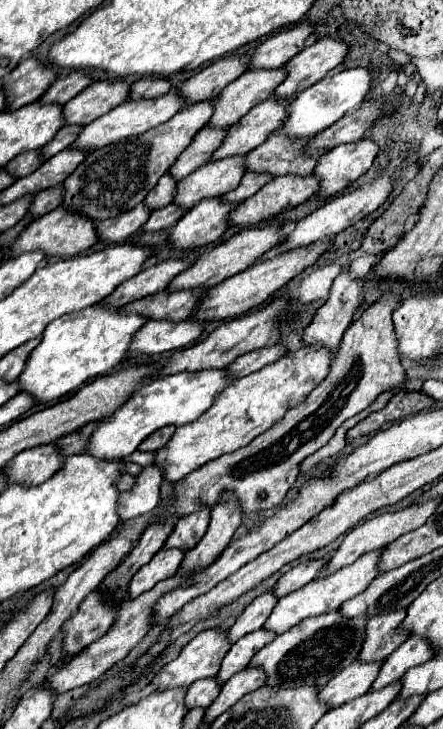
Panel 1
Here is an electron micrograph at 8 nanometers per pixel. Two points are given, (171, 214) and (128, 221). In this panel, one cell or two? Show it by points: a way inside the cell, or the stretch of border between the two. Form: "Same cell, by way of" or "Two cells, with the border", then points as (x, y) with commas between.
Two cells, with the border (141, 230), (143, 224), (145, 224), (145, 222), (149, 219), (149, 216), (151, 215), (152, 211)

